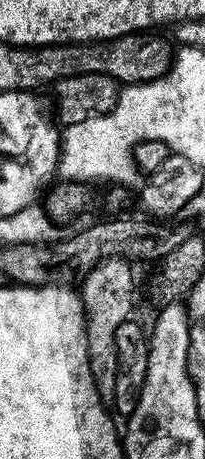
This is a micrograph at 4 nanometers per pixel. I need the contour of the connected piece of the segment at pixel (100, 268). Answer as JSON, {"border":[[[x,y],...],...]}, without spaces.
{"border":[[[104,258],[93,270],[84,275],[85,283],[79,286],[81,303],[85,309],[85,335],[87,356],[91,364],[91,376],[102,399],[112,399],[115,392],[115,376],[119,372],[119,360],[115,352],[115,332],[119,324],[130,321],[133,310],[133,270],[123,258]]]}

